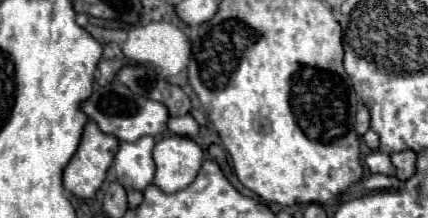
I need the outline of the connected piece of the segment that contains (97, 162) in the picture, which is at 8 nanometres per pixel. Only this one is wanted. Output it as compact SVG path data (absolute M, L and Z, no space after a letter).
M89 121L83 129L77 153L63 171L63 187L81 199L93 197L103 185L117 149L119 139L99 131L99 125Z

